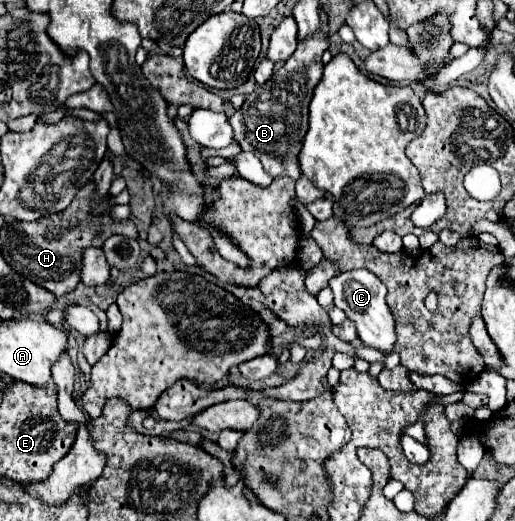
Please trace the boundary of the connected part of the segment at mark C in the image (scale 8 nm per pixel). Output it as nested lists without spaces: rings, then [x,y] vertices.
[[[366,270],[342,272],[334,280],[330,280],[330,288],[334,292],[334,306],[344,310],[346,318],[356,324],[356,334],[364,346],[380,350],[384,356],[394,352],[396,332],[394,332],[394,316],[386,304],[386,286]]]

